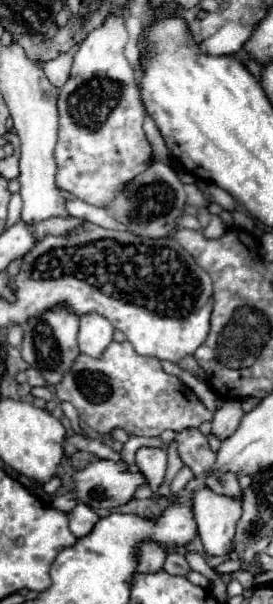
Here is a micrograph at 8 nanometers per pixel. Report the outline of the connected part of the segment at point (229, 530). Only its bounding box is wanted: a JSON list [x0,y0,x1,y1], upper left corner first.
[194,488,240,556]

